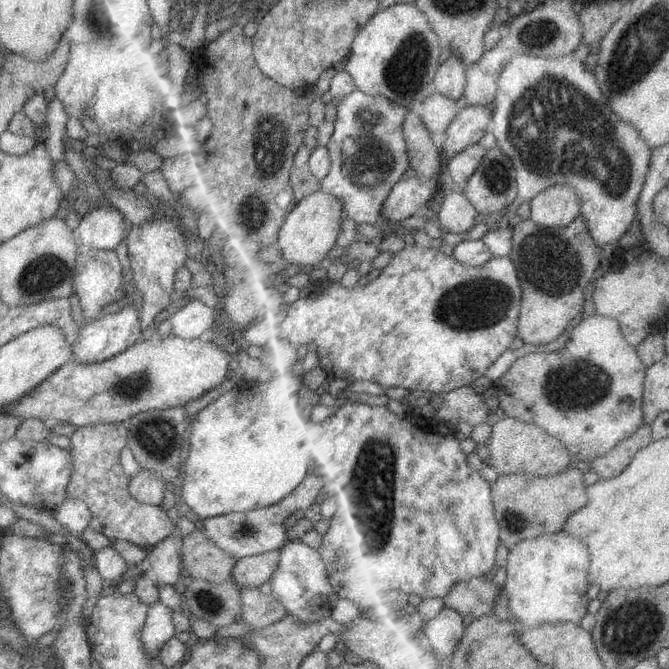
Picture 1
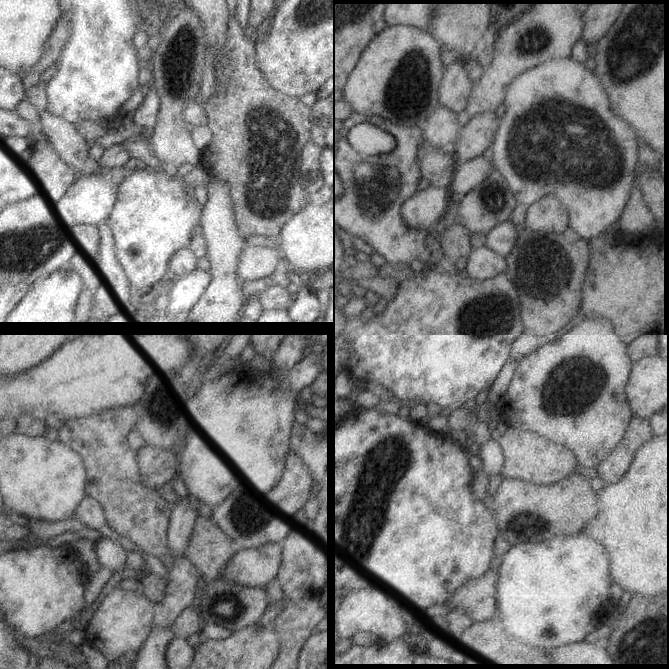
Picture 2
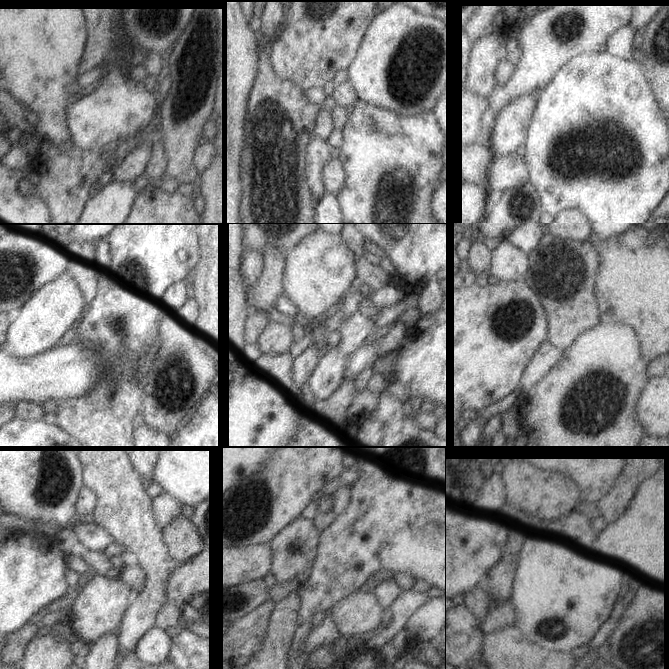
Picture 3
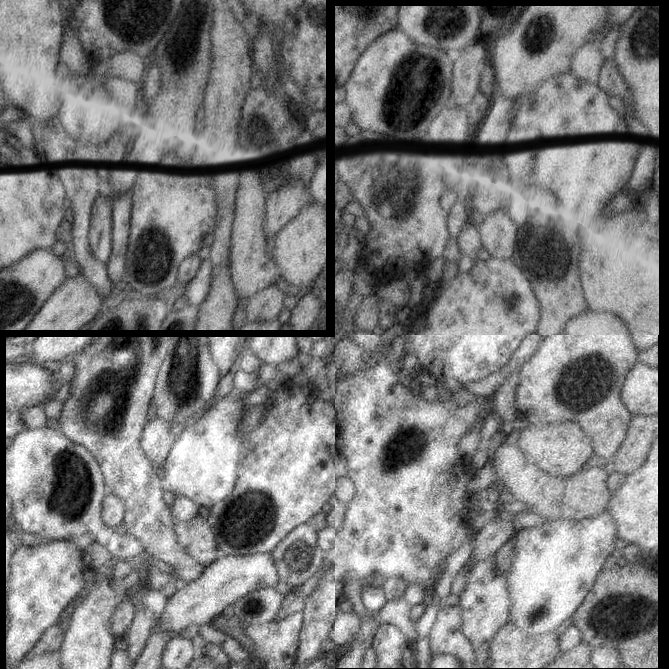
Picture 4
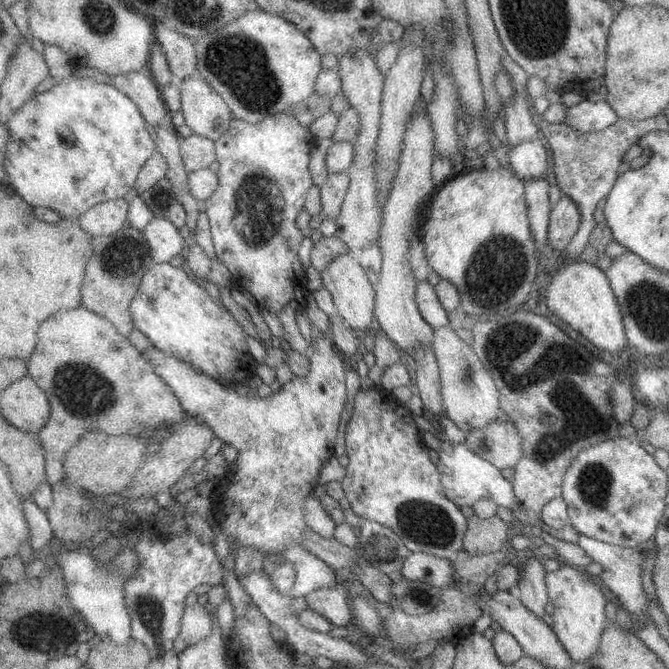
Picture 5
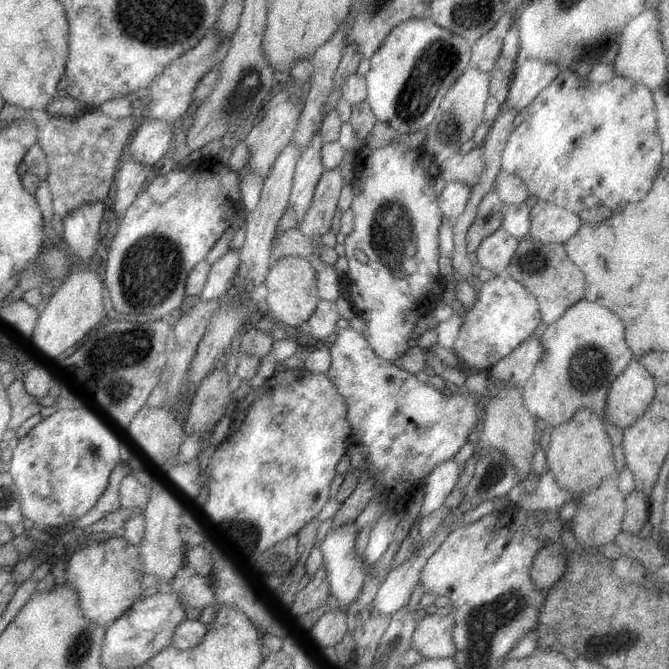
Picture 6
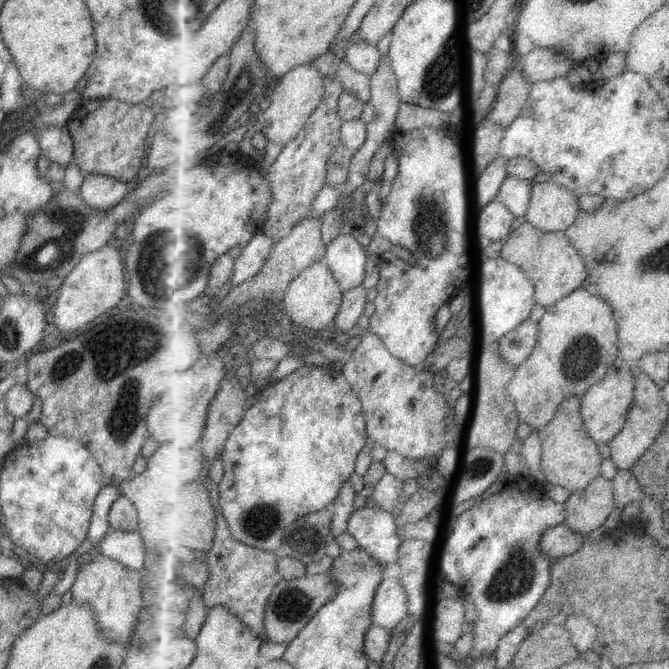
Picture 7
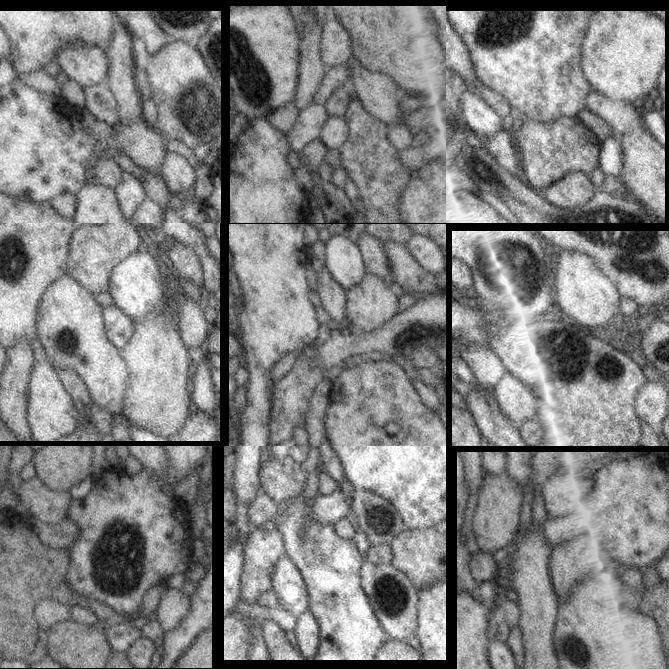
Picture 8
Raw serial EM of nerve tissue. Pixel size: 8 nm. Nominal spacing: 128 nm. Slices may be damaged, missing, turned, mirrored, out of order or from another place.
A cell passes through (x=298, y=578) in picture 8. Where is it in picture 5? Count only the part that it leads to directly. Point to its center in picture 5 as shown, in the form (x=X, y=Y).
(x=331, y=601)

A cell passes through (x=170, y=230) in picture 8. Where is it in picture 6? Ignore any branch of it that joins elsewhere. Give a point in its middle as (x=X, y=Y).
(x=490, y=218)

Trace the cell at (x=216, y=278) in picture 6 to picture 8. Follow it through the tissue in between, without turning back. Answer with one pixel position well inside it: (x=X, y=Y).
(x=426, y=254)

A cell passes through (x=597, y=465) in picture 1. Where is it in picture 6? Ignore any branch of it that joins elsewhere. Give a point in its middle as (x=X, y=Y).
(x=646, y=446)

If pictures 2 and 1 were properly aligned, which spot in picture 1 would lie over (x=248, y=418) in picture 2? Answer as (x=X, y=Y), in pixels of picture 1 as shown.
(x=264, y=426)

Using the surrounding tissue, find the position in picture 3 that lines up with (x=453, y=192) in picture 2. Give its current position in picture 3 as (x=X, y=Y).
(x=480, y=195)

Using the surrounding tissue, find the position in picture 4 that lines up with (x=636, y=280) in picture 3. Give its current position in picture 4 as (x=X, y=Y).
(x=624, y=271)

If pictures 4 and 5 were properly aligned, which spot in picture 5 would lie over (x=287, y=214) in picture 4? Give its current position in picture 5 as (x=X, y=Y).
(x=362, y=248)

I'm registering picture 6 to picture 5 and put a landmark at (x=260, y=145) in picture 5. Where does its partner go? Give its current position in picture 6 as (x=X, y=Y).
(x=398, y=160)

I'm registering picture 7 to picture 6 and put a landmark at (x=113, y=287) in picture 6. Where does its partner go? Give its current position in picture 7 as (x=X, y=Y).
(x=127, y=275)

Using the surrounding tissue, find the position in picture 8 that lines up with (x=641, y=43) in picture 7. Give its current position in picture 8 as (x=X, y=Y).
(x=13, y=52)

